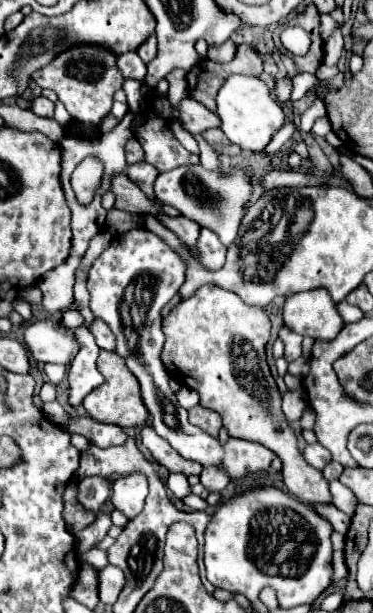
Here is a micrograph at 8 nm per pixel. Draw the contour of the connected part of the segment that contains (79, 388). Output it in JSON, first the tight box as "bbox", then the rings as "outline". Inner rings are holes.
{"bbox":[69,301,103,409],"outline":[[[75,301],[71,303],[71,309],[77,309],[84,318],[83,325],[75,331],[81,343],[81,351],[69,369],[69,405],[77,409],[83,403],[85,395],[103,383],[103,375],[95,367],[99,347],[89,331],[95,317],[89,307],[78,307]]]}

